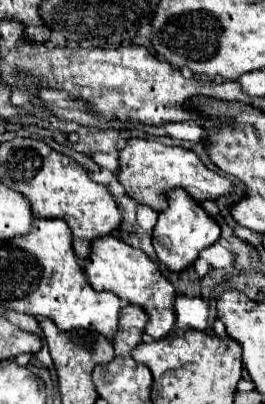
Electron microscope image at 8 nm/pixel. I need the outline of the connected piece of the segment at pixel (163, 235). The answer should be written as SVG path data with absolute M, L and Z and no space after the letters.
M174 189L174 193L170 193L170 205L166 211L158 213L158 223L154 227L152 233L152 241L154 241L154 249L158 259L172 271L180 273L184 269L188 269L198 257L200 251L214 245L220 239L220 225L216 223L214 217L210 217L202 205L198 201L194 201L184 189Z

